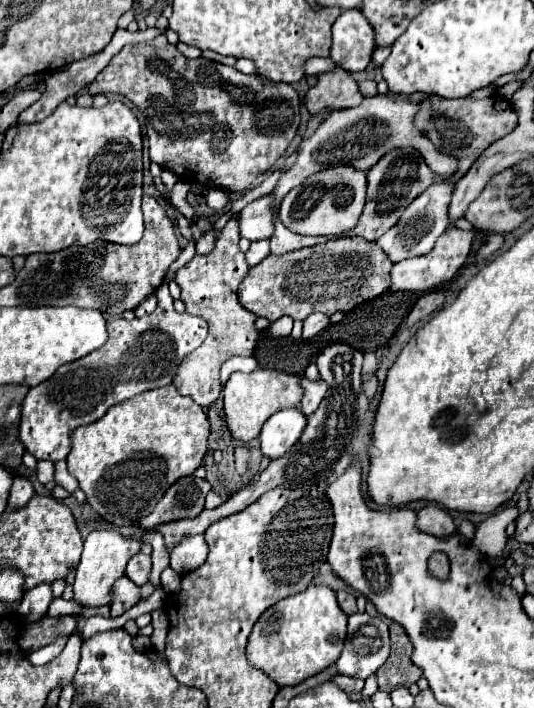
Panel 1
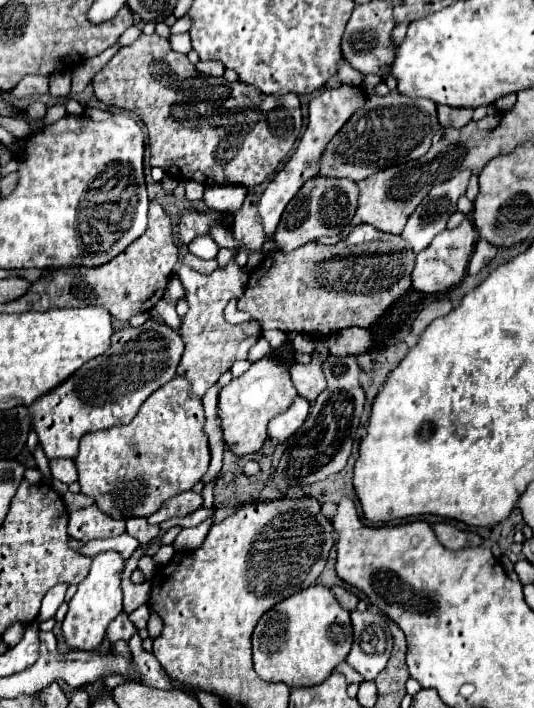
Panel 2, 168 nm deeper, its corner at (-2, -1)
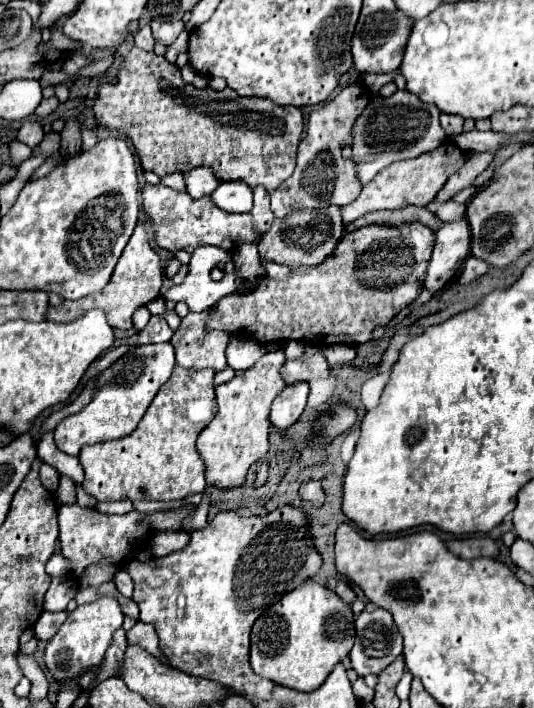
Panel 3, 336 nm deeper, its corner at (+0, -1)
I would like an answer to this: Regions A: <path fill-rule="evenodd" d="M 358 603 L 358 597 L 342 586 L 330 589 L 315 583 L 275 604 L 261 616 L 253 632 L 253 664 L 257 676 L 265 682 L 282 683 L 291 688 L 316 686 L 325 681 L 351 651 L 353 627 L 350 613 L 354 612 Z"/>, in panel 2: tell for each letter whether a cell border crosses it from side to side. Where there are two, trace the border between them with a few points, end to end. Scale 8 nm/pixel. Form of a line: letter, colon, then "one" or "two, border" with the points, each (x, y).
A: two, border (331, 589), (336, 601), (349, 613)

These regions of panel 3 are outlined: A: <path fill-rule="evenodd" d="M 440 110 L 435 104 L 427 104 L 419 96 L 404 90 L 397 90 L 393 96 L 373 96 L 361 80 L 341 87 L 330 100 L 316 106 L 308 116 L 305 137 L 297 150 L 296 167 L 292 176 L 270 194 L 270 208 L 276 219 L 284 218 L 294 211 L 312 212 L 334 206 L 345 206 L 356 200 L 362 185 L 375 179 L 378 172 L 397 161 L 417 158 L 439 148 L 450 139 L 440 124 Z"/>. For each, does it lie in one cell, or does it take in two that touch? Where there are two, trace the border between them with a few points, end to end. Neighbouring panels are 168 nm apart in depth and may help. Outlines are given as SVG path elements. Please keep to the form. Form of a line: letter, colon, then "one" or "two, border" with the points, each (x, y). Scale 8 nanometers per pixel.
A: two, border (373, 96), (356, 118), (351, 129), (351, 159), (355, 164), (356, 174), (361, 185)

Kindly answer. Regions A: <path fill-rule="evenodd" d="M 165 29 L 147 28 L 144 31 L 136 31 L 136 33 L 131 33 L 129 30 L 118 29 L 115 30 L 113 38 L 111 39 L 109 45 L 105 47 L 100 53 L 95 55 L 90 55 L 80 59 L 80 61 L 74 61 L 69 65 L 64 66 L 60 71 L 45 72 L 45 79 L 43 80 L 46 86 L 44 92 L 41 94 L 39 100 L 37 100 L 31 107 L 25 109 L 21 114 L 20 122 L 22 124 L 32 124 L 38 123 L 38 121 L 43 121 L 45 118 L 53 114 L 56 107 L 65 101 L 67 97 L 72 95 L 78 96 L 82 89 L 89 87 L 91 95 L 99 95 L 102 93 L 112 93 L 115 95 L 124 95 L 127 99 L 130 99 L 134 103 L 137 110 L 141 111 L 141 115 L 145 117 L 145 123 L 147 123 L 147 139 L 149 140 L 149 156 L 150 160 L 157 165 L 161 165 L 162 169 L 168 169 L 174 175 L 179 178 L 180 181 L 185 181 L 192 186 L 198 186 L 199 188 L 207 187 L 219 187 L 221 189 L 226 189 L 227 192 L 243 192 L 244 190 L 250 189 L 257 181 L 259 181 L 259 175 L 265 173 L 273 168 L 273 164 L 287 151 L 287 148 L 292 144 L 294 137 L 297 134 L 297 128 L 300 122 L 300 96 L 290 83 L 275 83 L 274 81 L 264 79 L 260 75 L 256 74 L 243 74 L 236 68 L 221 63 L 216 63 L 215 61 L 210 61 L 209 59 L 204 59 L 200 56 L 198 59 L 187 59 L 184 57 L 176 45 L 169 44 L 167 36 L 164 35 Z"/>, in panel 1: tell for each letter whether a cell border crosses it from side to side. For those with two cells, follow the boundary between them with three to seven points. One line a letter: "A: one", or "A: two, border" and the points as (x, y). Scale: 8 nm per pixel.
A: two, border (163, 34), (161, 33), (149, 40), (124, 45), (88, 86)

